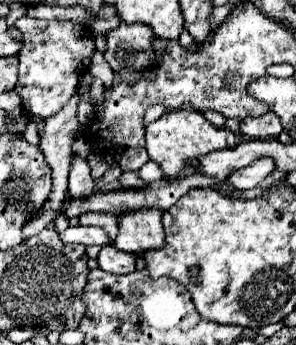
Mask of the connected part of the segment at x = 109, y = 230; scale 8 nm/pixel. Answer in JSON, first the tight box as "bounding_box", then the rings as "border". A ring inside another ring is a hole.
{"bounding_box":[80,213,118,239],"border":[[[84,213],[80,217],[80,225],[96,225],[102,227],[108,235],[108,239],[114,239],[118,233],[118,223],[112,213]]]}

